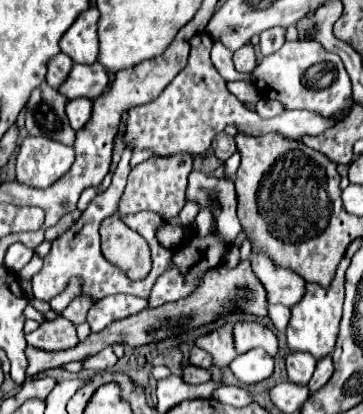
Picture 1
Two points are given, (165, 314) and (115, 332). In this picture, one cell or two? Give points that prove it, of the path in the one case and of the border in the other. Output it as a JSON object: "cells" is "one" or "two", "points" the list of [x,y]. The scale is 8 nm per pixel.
{"cells":"one","points":[[140,325]]}

